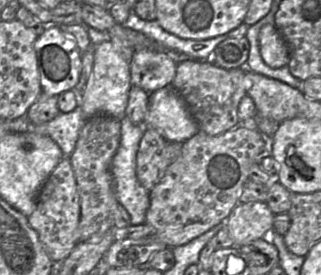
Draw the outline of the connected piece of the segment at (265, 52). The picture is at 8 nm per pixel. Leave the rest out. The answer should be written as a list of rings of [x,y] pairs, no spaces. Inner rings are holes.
[[[264,25],[259,31],[258,42],[260,55],[266,65],[271,68],[288,65],[288,46],[275,25]]]

